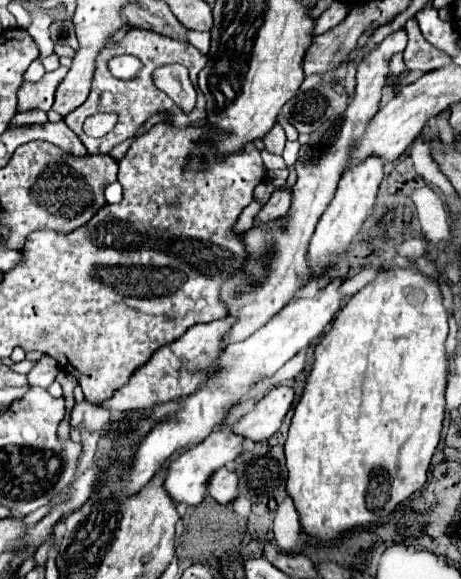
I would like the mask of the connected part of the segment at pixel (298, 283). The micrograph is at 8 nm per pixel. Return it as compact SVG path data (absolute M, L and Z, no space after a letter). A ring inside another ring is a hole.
M405 28L389 34L375 50L361 58L357 66L357 88L347 106L347 110L323 122L313 134L309 144L303 144L297 154L295 174L297 182L291 188L291 208L285 216L271 220L267 224L255 226L247 230L241 240L247 250L247 260L241 270L235 272L221 284L221 302L227 306L227 314L235 318L235 324L223 338L223 348L249 338L255 330L267 324L289 300L295 296L311 280L311 270L307 264L307 246L313 236L315 224L331 202L337 182L345 168L345 158L353 146L353 142L365 132L371 116L379 110L379 102L383 96L383 86L389 78L389 60L393 54L403 52L407 46Z

